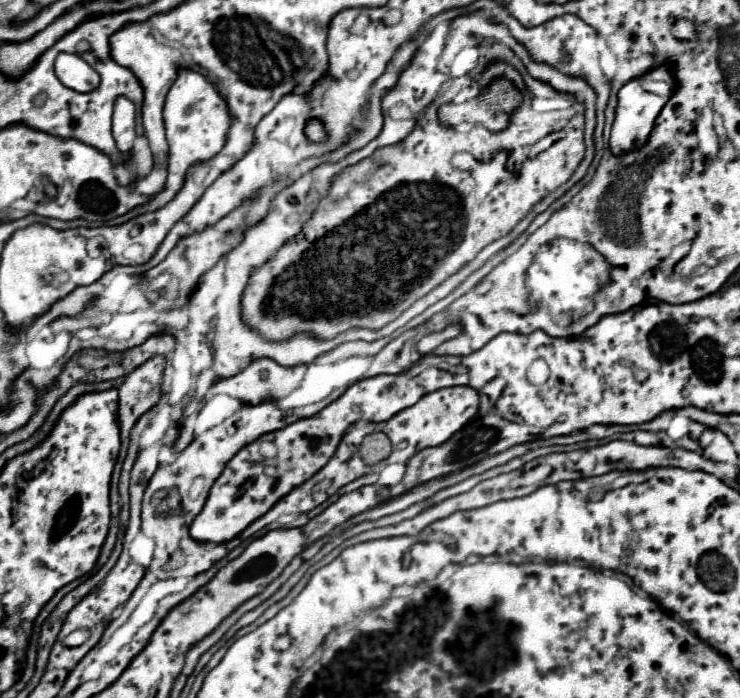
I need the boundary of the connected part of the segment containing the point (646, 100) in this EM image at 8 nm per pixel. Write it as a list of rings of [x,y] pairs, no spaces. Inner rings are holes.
[[[661,66],[653,72],[649,72],[647,76],[641,76],[629,84],[625,84],[619,92],[619,104],[617,104],[617,114],[615,114],[615,122],[613,122],[613,130],[611,130],[611,152],[613,154],[621,154],[625,150],[631,150],[631,148],[637,148],[641,146],[645,140],[647,140],[647,134],[657,118],[657,114],[661,112],[663,104],[667,102],[665,96],[657,96],[649,90],[645,90],[645,84],[647,82],[673,82],[673,72],[669,66]]]

